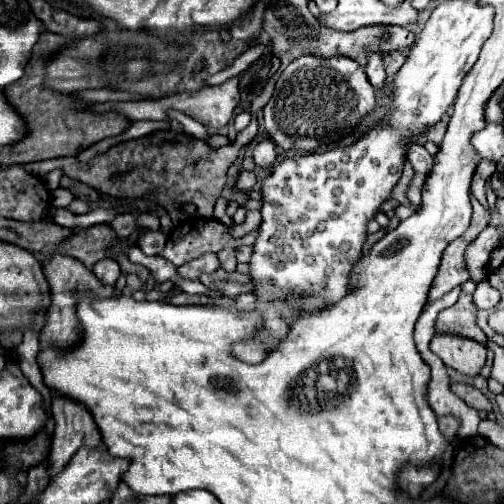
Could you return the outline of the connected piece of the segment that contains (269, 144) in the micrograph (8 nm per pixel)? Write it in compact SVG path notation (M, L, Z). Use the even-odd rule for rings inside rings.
M264 140L260 144L256 144L254 148L254 162L260 168L272 168L276 164L276 150L274 150L274 142L272 140Z

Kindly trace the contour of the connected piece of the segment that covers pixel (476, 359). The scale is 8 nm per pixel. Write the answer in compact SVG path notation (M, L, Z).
M436 334L430 342L430 350L440 356L446 366L470 376L476 376L486 360L486 346L464 336Z

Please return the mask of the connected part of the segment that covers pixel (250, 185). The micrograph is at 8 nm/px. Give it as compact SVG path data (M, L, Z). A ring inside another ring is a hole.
M242 170L240 176L238 176L236 186L238 186L240 190L244 190L244 192L250 192L250 190L254 190L254 188L258 186L258 180L256 180L256 176L254 176L252 170Z

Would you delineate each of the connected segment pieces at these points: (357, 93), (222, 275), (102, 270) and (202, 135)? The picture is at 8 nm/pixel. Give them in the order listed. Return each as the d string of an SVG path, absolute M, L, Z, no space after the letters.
M300 56L276 82L274 96L264 106L264 126L270 138L282 150L314 152L318 146L330 146L334 136L346 136L354 126L376 108L376 90L360 64L350 58Z
M218 268L212 274L202 274L200 282L208 288L220 290L226 296L240 296L246 292L252 292L254 286L250 286L250 276L244 276L240 272L226 272L224 268Z
M106 258L106 260L100 260L94 268L92 268L92 272L102 280L102 282L106 282L106 284L116 284L116 280L120 278L120 266L118 266L118 262L114 260L114 258Z
M169 110L168 116L170 119L175 119L180 122L184 132L198 139L205 140L209 136L207 128L204 125L200 124L182 112Z

